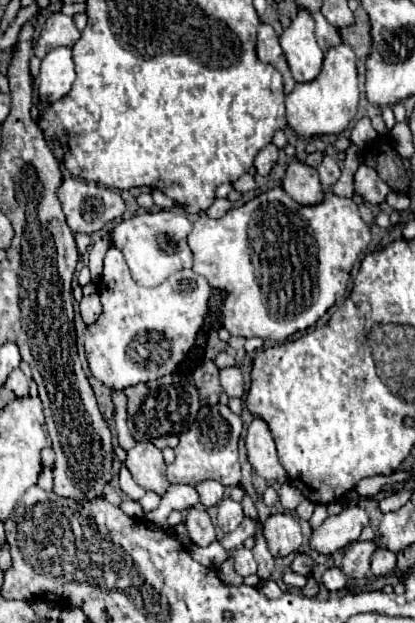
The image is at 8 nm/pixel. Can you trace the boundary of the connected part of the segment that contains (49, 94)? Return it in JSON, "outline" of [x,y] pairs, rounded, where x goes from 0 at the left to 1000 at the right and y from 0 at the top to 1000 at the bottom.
{"outline":[[[137,75],[108,88],[99,98],[94,124],[89,124],[89,146],[99,165],[133,165],[157,156],[181,130],[176,111],[176,88],[166,75]]]}

